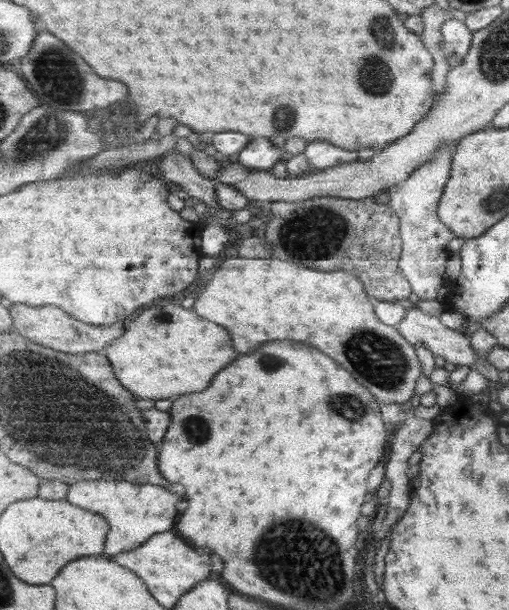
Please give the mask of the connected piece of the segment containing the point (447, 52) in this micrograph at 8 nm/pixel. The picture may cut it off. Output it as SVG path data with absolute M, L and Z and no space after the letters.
M447 16L445 22L441 24L441 35L443 36L441 48L450 67L460 64L466 56L472 33L465 27L463 21L451 16Z

